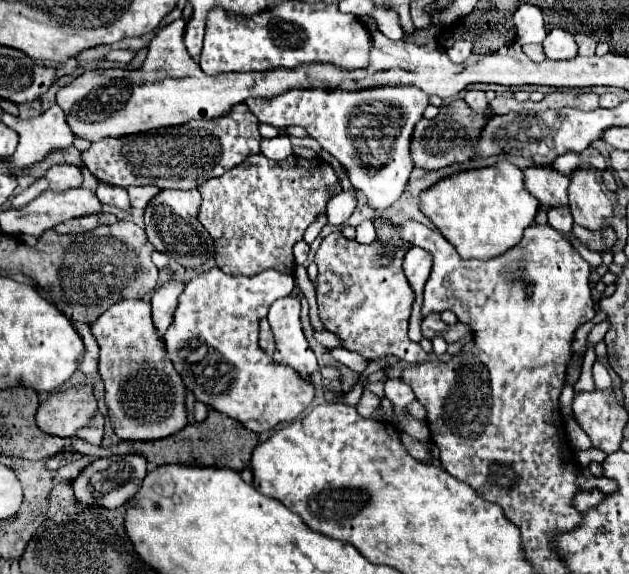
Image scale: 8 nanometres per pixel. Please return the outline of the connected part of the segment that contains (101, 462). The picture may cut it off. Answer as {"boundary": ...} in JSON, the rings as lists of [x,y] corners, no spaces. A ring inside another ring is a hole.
{"boundary":[[[137,454],[99,458],[99,460],[91,462],[87,468],[83,468],[79,472],[79,476],[75,478],[75,484],[73,484],[75,498],[79,500],[81,508],[85,508],[85,506],[117,508],[117,506],[125,504],[125,500],[129,500],[131,496],[135,496],[139,492],[145,472],[147,472],[147,462],[145,462],[145,458],[141,458]]]}

